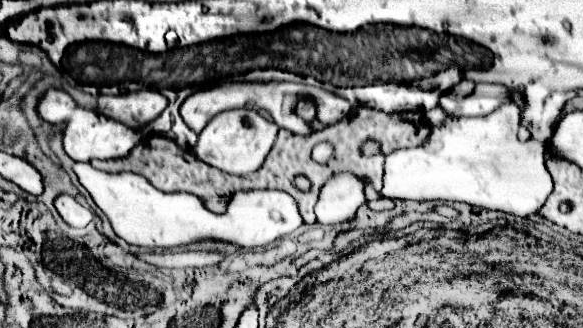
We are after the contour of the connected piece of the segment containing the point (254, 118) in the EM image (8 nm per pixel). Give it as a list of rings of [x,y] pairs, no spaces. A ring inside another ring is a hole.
[[[229,109],[223,111],[221,115],[215,115],[209,125],[199,133],[199,141],[195,147],[195,155],[205,161],[207,165],[221,169],[229,175],[249,175],[253,171],[257,171],[265,157],[269,155],[275,137],[277,137],[279,127],[261,117],[257,111],[251,109]]]

